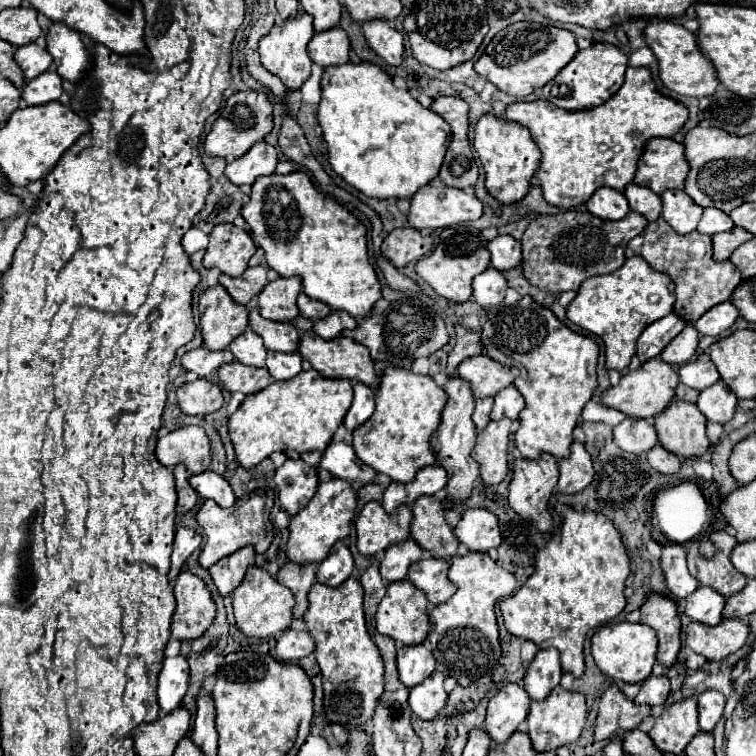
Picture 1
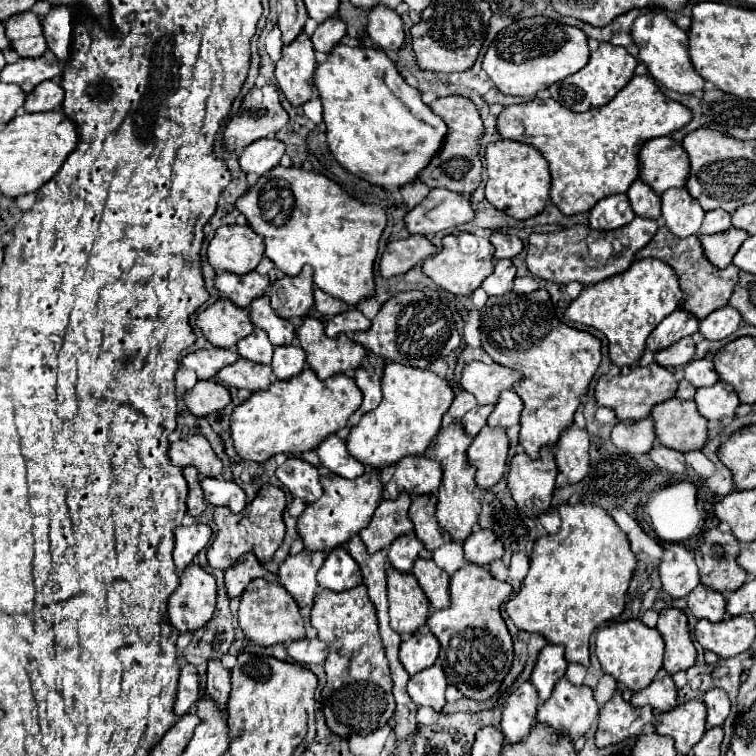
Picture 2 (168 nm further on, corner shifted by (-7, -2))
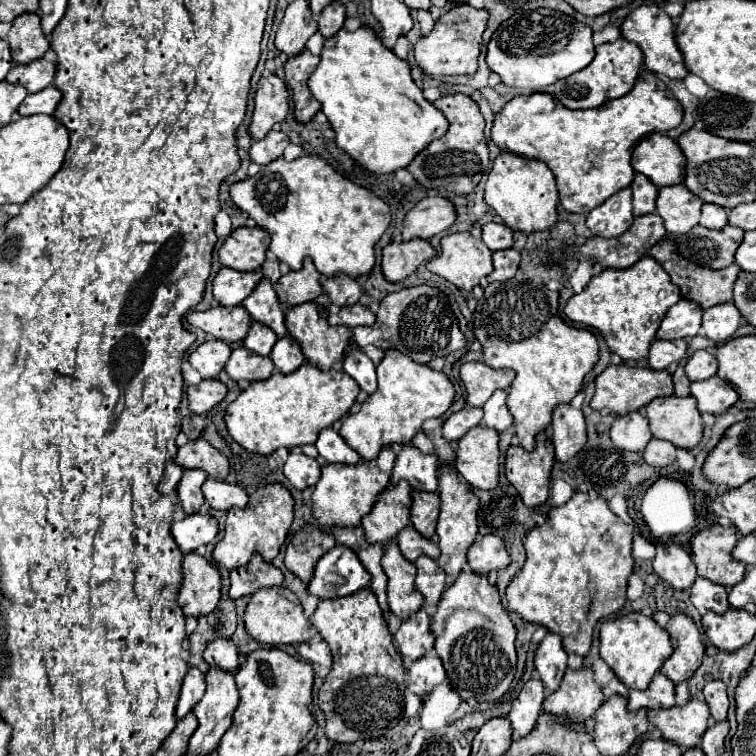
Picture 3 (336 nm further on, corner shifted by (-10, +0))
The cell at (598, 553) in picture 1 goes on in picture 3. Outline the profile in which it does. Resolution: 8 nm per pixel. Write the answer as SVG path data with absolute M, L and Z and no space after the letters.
M574 492L564 506L550 508L544 526L526 532L526 562L508 584L506 598L510 610L550 630L538 644L534 658L548 692L560 686L566 670L566 652L586 656L596 622L624 606L626 582L634 568L630 552L632 530L634 526L618 518L604 498L590 500L588 494Z

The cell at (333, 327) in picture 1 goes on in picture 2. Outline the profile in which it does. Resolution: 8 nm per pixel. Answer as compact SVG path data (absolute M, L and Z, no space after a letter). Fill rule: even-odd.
M419 290L401 292L393 296L391 300L383 304L383 308L377 312L373 320L367 320L357 308L349 308L347 312L341 312L329 318L325 324L325 334L329 338L335 338L341 332L353 332L351 338L357 344L365 346L367 350L385 358L387 362L399 362L413 368L429 368L431 362L435 362L437 358L449 356L461 342L453 316L447 310L447 306L437 296L431 296ZM359 330L365 330L365 332L359 332Z

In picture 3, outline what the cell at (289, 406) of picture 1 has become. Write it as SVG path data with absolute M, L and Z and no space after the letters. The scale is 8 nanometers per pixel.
M284 336L274 344L270 358L278 372L274 372L268 380L250 382L250 386L226 408L224 414L230 436L242 448L256 454L272 454L280 446L292 448L314 444L320 430L330 428L332 422L350 412L360 392L360 386L348 378L348 374L334 368L324 372L314 364L304 364L306 358L298 342L290 336Z

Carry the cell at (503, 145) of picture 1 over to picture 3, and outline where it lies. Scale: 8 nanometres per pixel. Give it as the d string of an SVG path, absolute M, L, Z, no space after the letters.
M502 152L494 160L494 166L488 174L484 200L504 220L508 228L518 232L542 232L550 230L558 222L556 180L550 168L540 160L528 160L512 152Z

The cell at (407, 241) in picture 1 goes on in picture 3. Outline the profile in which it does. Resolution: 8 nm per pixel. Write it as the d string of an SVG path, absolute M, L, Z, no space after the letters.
M412 240L400 244L388 244L382 250L382 272L388 282L402 282L410 274L418 270L420 264L432 260L436 250L430 246L428 240Z

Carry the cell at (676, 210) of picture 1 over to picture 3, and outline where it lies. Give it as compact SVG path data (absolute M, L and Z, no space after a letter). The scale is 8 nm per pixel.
M684 184L664 186L658 190L656 214L664 220L664 228L672 234L686 234L700 220L702 200Z

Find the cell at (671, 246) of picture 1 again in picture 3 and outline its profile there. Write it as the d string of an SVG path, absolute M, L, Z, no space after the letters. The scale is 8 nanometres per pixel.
M662 240L658 242L650 252L648 252L652 258L656 258L662 268L670 274L672 282L680 288L682 296L688 298L688 300L694 300L696 304L700 304L704 310L710 308L710 306L716 306L716 304L724 304L724 302L732 302L732 288L734 288L734 282L738 278L738 272L740 268L736 264L728 266L728 268L722 268L722 270L710 270L710 268L702 268L694 262L688 262L684 258L680 258L676 254L676 246L668 240Z

